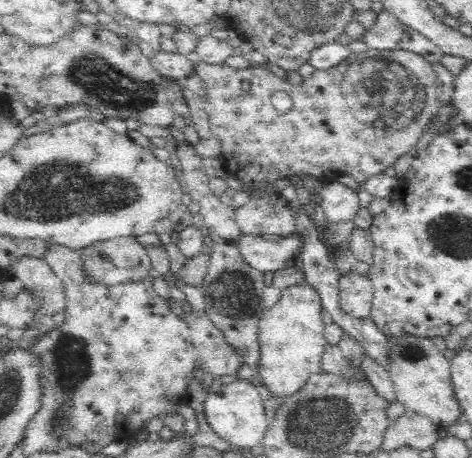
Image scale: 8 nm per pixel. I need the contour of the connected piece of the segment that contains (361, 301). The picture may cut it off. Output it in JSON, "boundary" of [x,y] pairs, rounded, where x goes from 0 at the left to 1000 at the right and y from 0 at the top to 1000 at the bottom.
{"boundary":[[[737,594],[718,611],[718,672],[727,683],[758,697],[786,688],[792,635],[778,600]]]}

